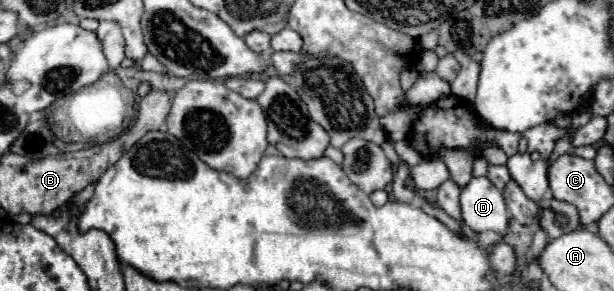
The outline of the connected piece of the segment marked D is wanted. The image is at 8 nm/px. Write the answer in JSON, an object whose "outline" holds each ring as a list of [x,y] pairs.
{"outline":[[[472,178],[470,184],[460,194],[460,204],[462,204],[462,218],[464,218],[466,226],[472,228],[474,232],[492,230],[496,234],[506,234],[506,230],[508,230],[508,214],[506,214],[504,196],[494,184],[490,184],[488,178]]]}

